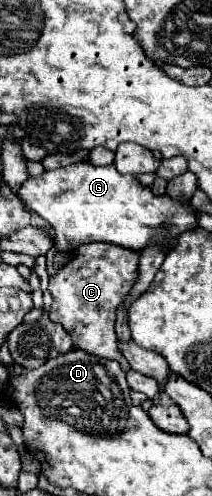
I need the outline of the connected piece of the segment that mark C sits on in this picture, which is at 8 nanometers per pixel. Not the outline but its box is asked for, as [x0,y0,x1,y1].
[49,243,139,365]

